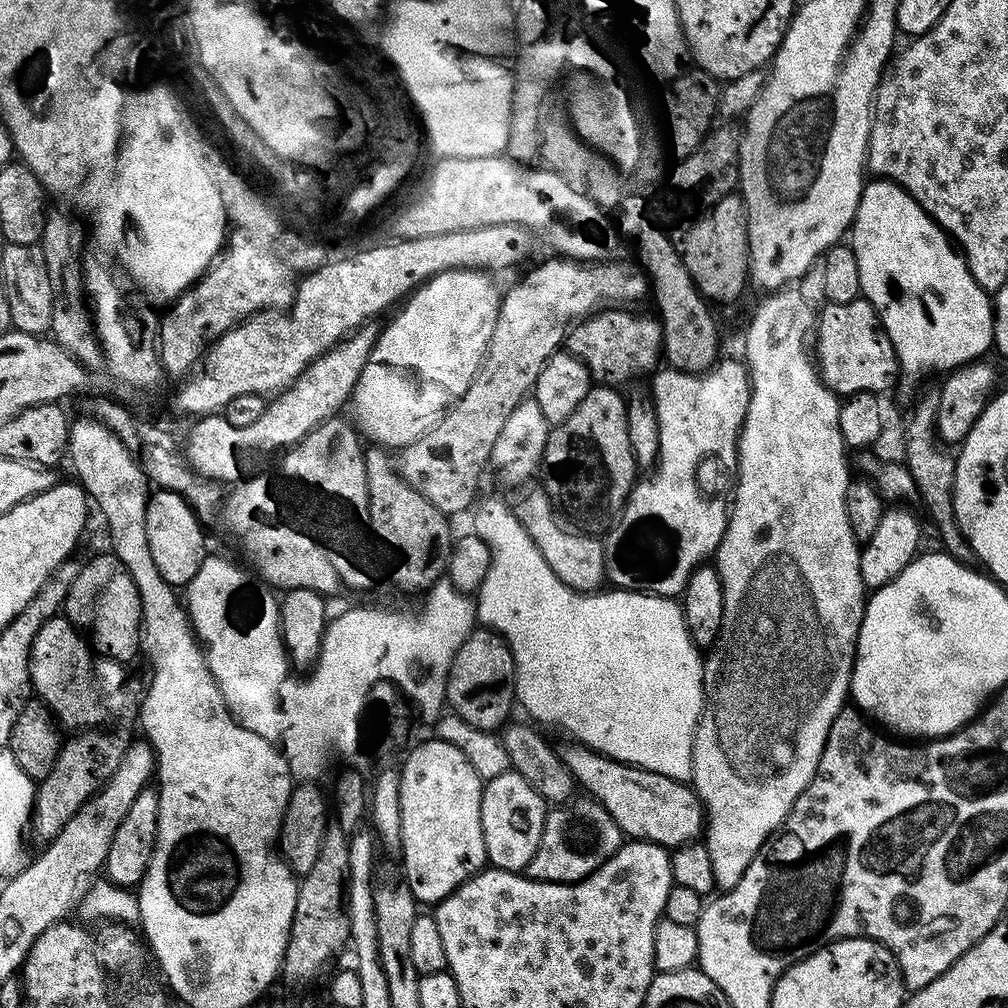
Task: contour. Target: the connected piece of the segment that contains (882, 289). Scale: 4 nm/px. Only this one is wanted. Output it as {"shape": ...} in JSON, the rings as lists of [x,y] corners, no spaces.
{"shape":[[[872,178],[865,183],[850,229],[850,246],[858,258],[863,299],[874,306],[880,327],[896,349],[901,373],[906,378],[934,370],[951,372],[981,359],[993,347],[996,317],[995,311],[992,312],[993,297],[974,280],[966,256],[952,237],[902,186],[883,178]]]}

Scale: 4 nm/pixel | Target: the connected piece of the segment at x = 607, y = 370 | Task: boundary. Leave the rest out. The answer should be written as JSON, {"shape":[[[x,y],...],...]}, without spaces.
{"shape":[[[608,308],[573,325],[567,333],[565,349],[583,362],[589,375],[599,383],[616,386],[638,372],[653,371],[657,367],[663,347],[661,323],[655,317],[652,319],[630,312],[633,311]]]}

